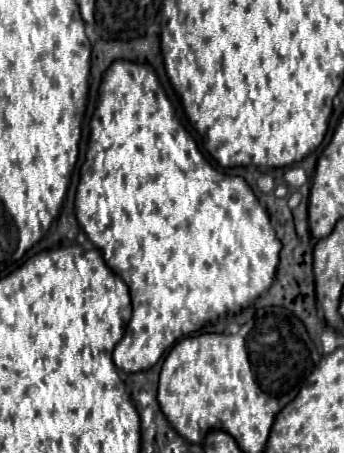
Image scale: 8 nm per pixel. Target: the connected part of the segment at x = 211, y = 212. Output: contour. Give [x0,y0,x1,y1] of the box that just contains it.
[76,59,282,373]

